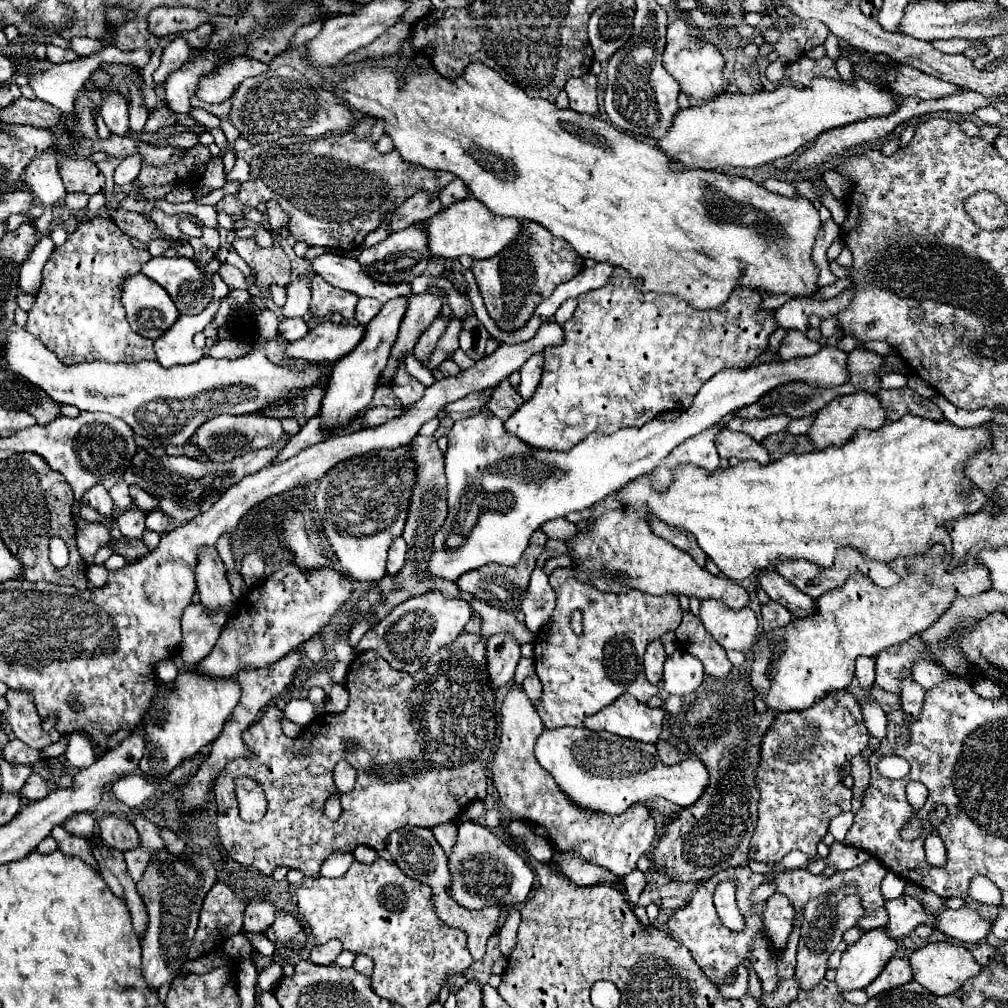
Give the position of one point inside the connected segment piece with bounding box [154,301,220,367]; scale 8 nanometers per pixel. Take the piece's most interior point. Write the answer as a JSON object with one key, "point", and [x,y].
{"point":[175,347]}

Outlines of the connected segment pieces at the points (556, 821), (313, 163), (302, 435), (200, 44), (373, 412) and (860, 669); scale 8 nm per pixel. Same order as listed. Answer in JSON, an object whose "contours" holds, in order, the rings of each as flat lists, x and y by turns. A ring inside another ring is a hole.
{"contours":[[[516,685,502,703,500,729,500,745,492,761,492,781,510,817,544,827,546,837,556,851,568,851,586,863,602,865,618,877,634,871,640,855,650,849,656,835,656,823,650,809,642,803,634,803,622,815,604,815,600,811,594,815,594,811,584,811,582,807,576,807,576,803,570,803,572,799,556,787,556,781,540,767,538,759,534,759,534,743,544,731,544,723,526,693]],[[362,117,350,131,300,141,296,143,296,155,292,159,278,155,278,149,252,159,250,179,240,183,238,193,226,195,216,205,216,211,224,211,234,221,242,221,244,207,256,209,260,203,276,201,290,219,290,235,298,241,344,251,360,247,364,237,380,225,384,215,394,211,416,191,426,189,438,193,456,179,446,171,432,171,406,163,398,151,380,155,370,141,372,125,372,117]],[[314,417,314,419,310,419,310,421,300,429,298,435,290,437,290,441,284,445,284,449,280,449,280,455,278,455,272,463,286,461,286,459,298,455,302,449,306,449,306,447,310,447,310,445,316,445,316,443,328,439,328,437,332,437,332,435,322,433,322,431,320,431,320,419]],[[200,25,198,29,194,29,194,31,192,31,192,35,186,35,184,39,190,43,190,47,192,47,194,51,200,51,200,49,204,49,204,47,206,47,210,31,212,31,212,29,210,29,208,25]],[[374,407,374,409,368,409,364,415,362,415,362,421,364,421,364,427,372,427,372,425,382,425,386,423,388,419,392,417,398,417,404,409,390,409,390,407]],[[858,657,856,659,856,679,862,689,870,689,874,685,874,665,872,657]]]}

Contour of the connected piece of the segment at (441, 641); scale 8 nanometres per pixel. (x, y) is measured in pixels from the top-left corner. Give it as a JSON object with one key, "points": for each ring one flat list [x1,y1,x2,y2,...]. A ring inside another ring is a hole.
{"points":[[438,591,424,593,394,607,378,627,372,627,358,643,360,651,372,649,394,669,416,673,440,647,452,643,472,617,472,607,464,599,450,599]]}

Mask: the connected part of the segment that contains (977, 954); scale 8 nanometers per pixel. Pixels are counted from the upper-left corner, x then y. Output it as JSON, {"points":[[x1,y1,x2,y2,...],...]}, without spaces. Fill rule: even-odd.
{"points":[[976,945,974,949,972,949,972,955,974,955,974,959,980,963,980,965,988,965,992,959,994,959,994,947,990,947,990,945]]}

